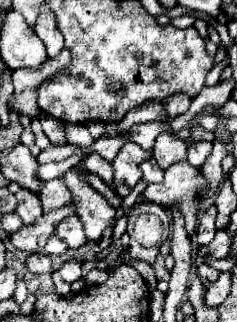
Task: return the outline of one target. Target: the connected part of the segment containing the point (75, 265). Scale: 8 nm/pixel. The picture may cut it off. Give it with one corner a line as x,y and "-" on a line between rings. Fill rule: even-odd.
65,262
65,264
61,266
59,274
61,274
61,278
63,278
67,284
71,284
71,282
79,280
79,276
81,276
81,264
79,264
79,262

